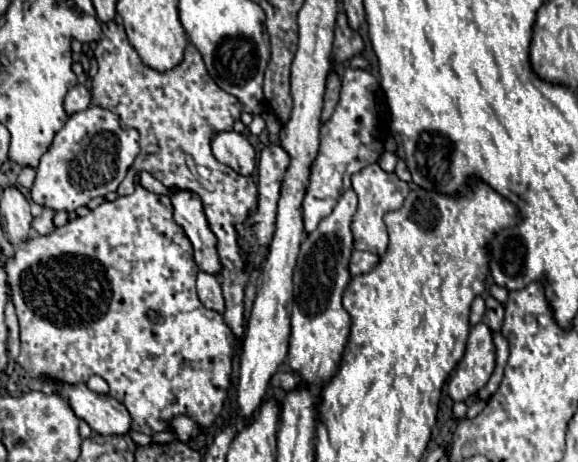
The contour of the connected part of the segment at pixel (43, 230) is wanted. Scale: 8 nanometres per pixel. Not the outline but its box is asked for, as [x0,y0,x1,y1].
[32,207,54,235]

